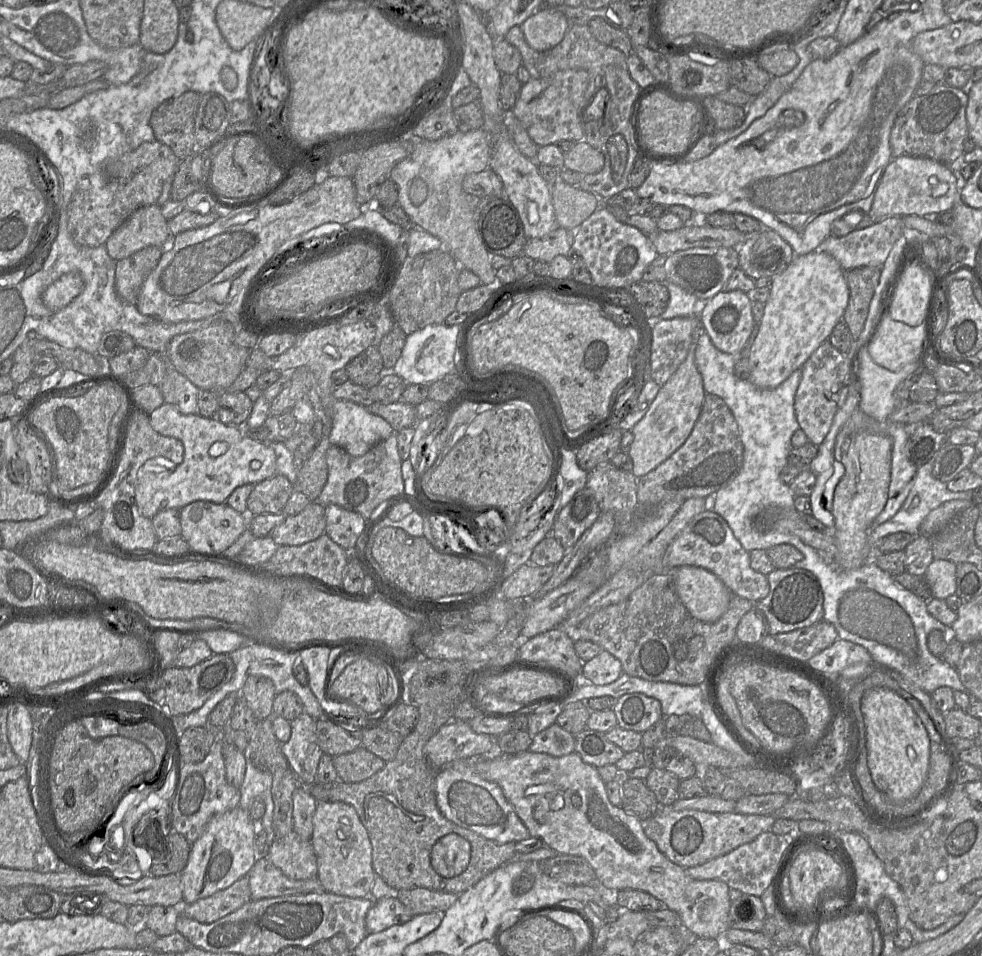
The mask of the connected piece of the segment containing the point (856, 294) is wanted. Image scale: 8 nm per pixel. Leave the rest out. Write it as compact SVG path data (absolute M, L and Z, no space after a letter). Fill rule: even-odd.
M859 267L846 273L849 288L849 302L842 321L848 326L854 340L864 328L870 302L880 280L882 267Z

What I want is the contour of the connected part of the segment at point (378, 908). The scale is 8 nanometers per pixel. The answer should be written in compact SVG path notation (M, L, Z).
M394 894L374 900L366 915L365 925L368 933L377 933L394 925L404 924L412 917Z

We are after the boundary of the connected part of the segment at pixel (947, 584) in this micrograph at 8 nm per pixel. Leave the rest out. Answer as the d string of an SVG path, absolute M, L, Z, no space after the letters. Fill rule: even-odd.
M934 559L927 567L923 580L934 599L945 600L956 591L956 564Z

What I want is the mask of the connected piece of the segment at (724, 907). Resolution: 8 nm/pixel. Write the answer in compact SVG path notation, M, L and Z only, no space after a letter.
M530 750L522 752L520 754L501 754L495 758L477 758L472 756L467 759L459 759L459 762L466 762L466 764L475 770L484 779L497 783L503 790L503 793L507 800L511 803L515 812L527 827L530 836L541 839L547 847L555 850L557 854L574 855L584 858L592 867L595 873L596 881L599 882L604 888L608 890L625 890L625 889L636 889L644 891L654 896L657 900L662 903L663 907L667 907L670 910L676 912L681 923L697 937L710 938L710 939L721 939L723 934L729 928L728 926L728 912L730 908L730 887L721 880L696 880L691 878L686 873L686 869L671 862L656 846L656 844L647 837L643 829L643 823L638 818L625 812L621 807L613 805L607 795L605 782L599 775L598 769L584 762L582 758L576 753L554 757L546 753L536 753Z

